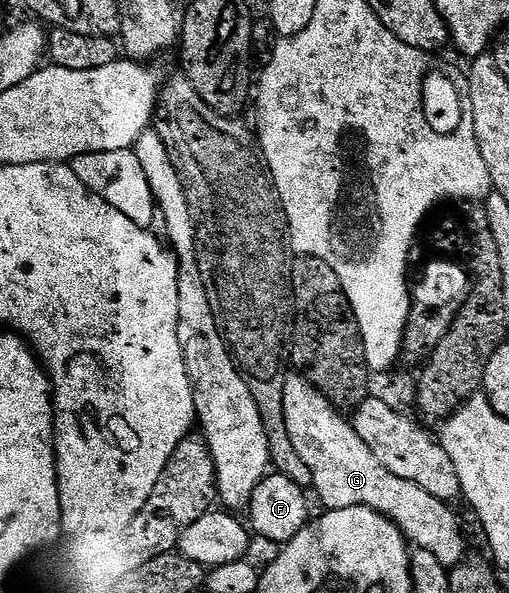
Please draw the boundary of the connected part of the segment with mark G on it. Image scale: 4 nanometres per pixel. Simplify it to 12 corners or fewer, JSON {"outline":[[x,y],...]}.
{"outline":[[302,373],[284,425],[323,508],[367,507],[453,569],[451,504],[396,477]]}

